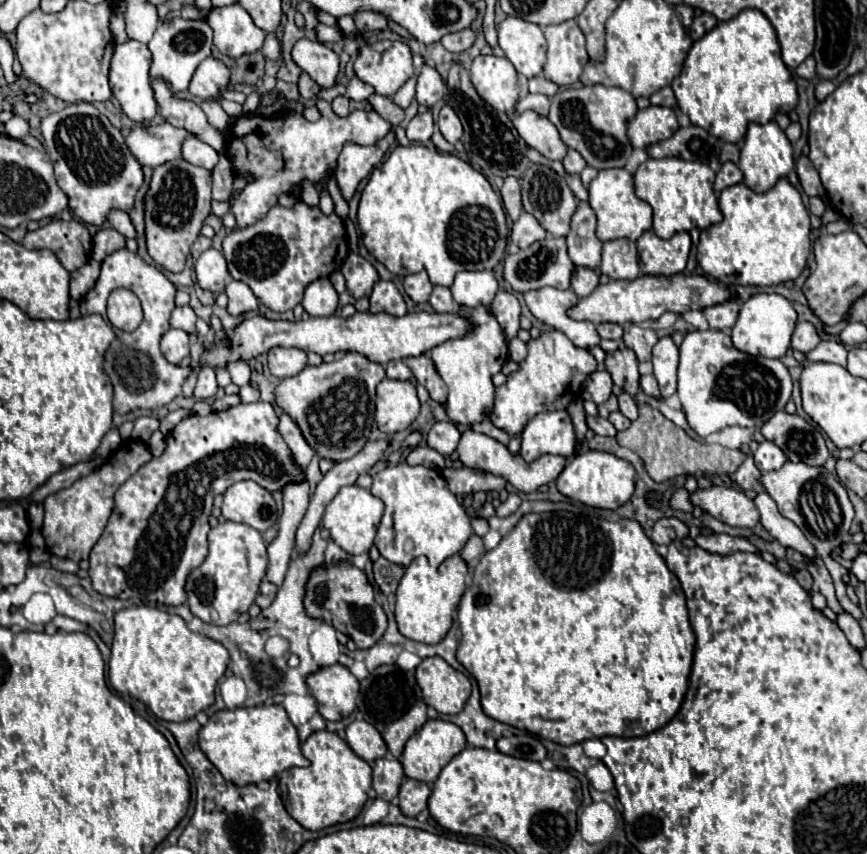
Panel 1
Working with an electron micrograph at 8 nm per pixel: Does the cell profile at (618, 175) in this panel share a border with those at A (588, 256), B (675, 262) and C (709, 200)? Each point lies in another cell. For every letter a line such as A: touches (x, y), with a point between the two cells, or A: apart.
A: touches (596, 222)
B: touches (642, 233)
C: touches (642, 199)

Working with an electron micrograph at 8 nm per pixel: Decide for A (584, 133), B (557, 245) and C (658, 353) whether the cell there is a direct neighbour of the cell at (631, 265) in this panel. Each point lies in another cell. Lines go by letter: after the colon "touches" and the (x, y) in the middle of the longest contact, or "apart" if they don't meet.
A: apart
B: apart
C: apart

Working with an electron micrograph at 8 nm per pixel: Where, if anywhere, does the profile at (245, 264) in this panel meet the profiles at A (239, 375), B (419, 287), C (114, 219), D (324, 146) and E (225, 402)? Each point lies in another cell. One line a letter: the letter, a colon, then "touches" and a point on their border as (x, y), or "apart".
A: apart
B: apart
C: apart
D: touches (259, 220)
E: apart

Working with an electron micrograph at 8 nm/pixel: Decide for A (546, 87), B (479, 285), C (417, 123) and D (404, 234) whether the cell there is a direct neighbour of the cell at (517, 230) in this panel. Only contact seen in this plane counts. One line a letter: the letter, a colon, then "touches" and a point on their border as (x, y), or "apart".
A: apart
B: apart
C: apart
D: touches (508, 236)

